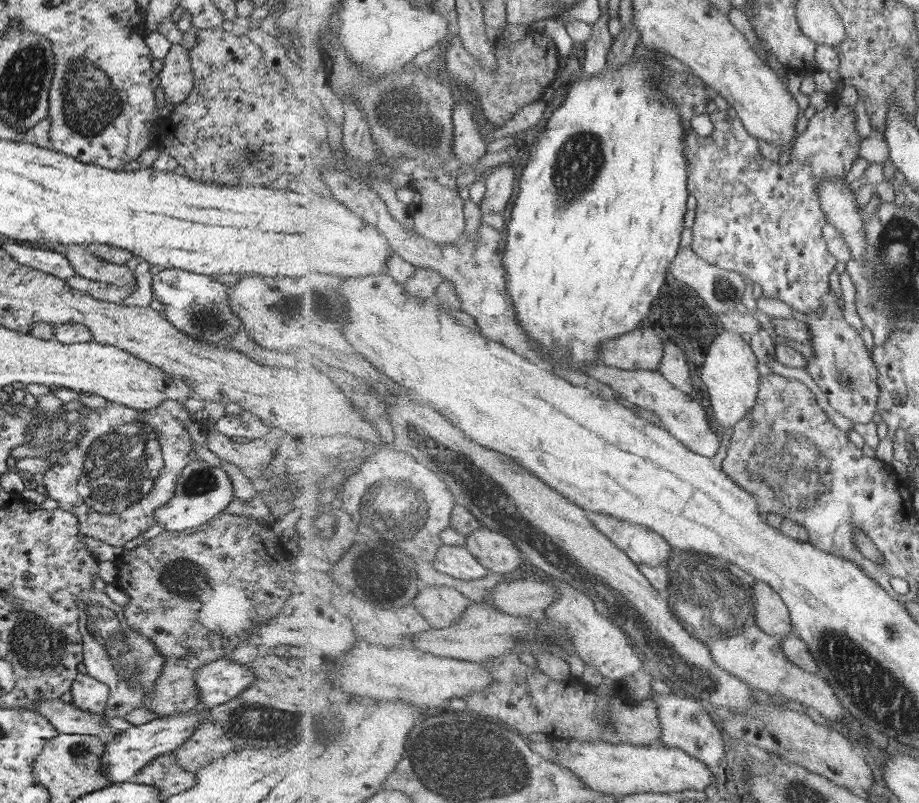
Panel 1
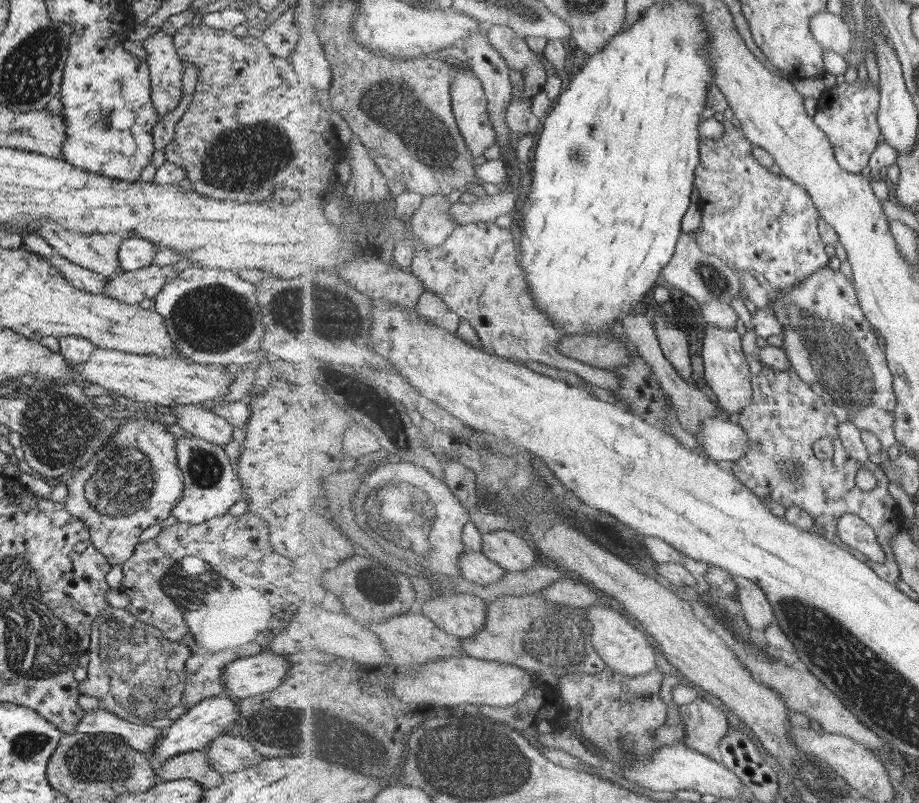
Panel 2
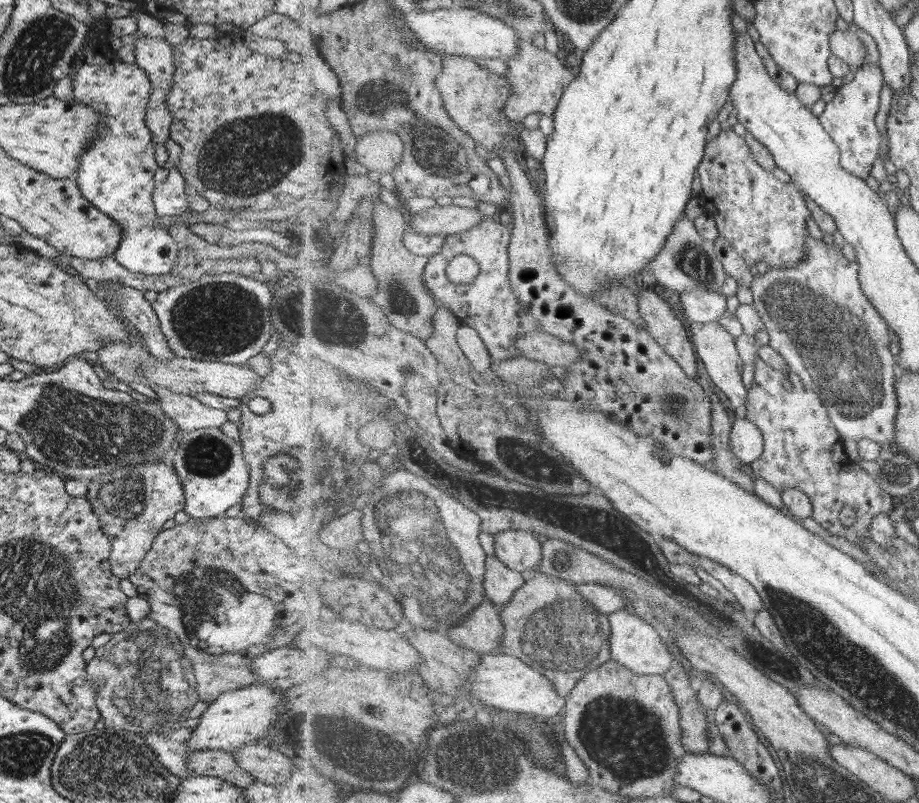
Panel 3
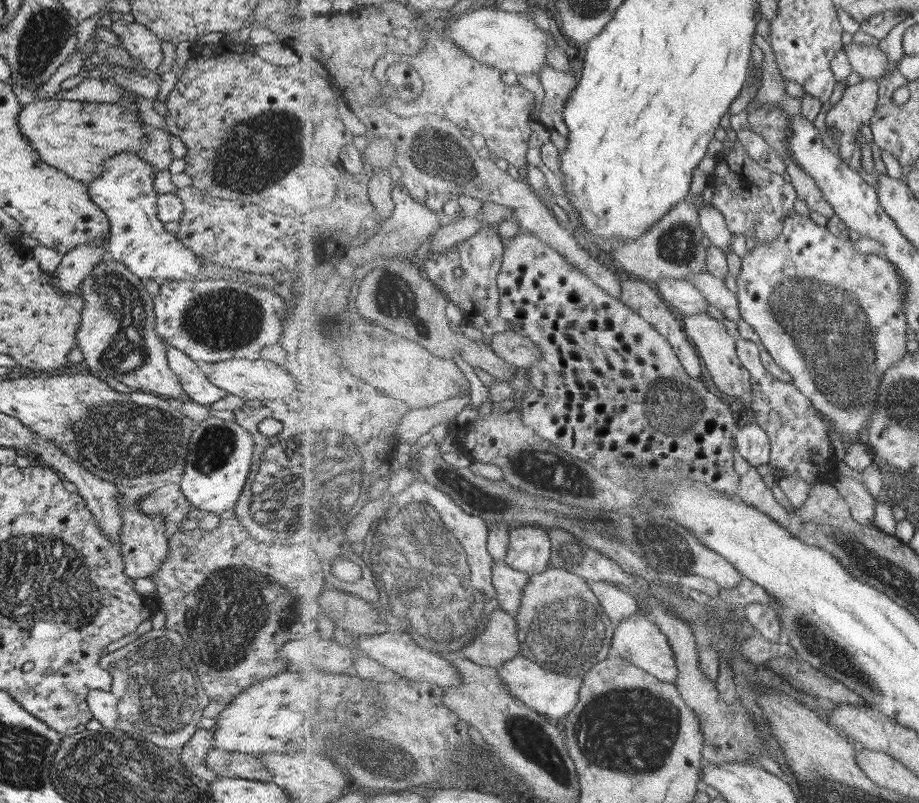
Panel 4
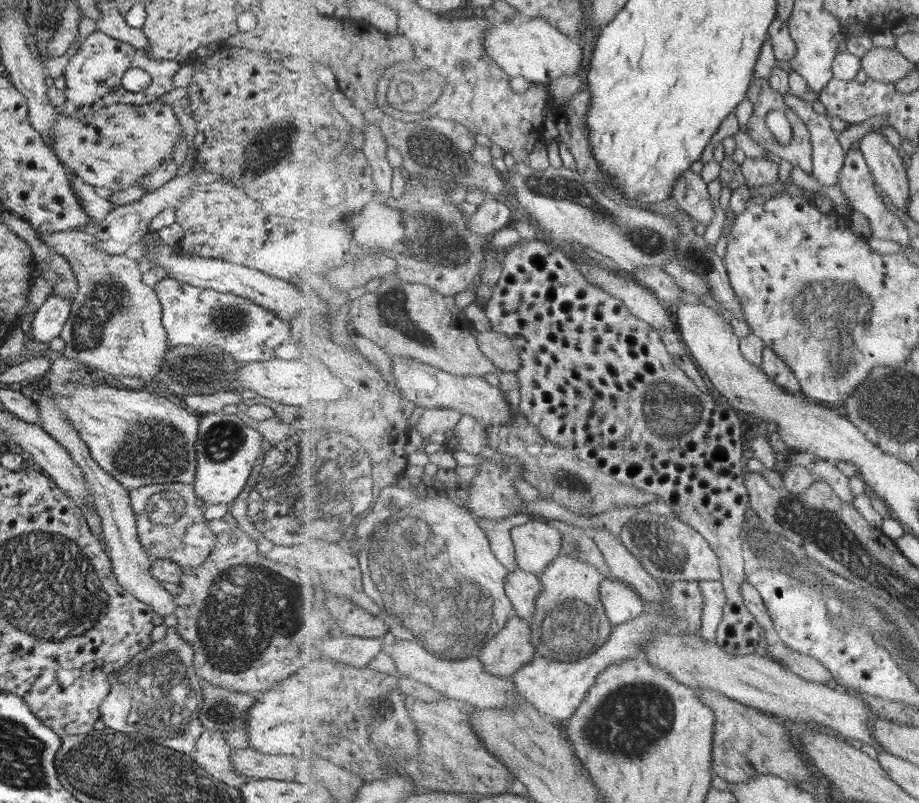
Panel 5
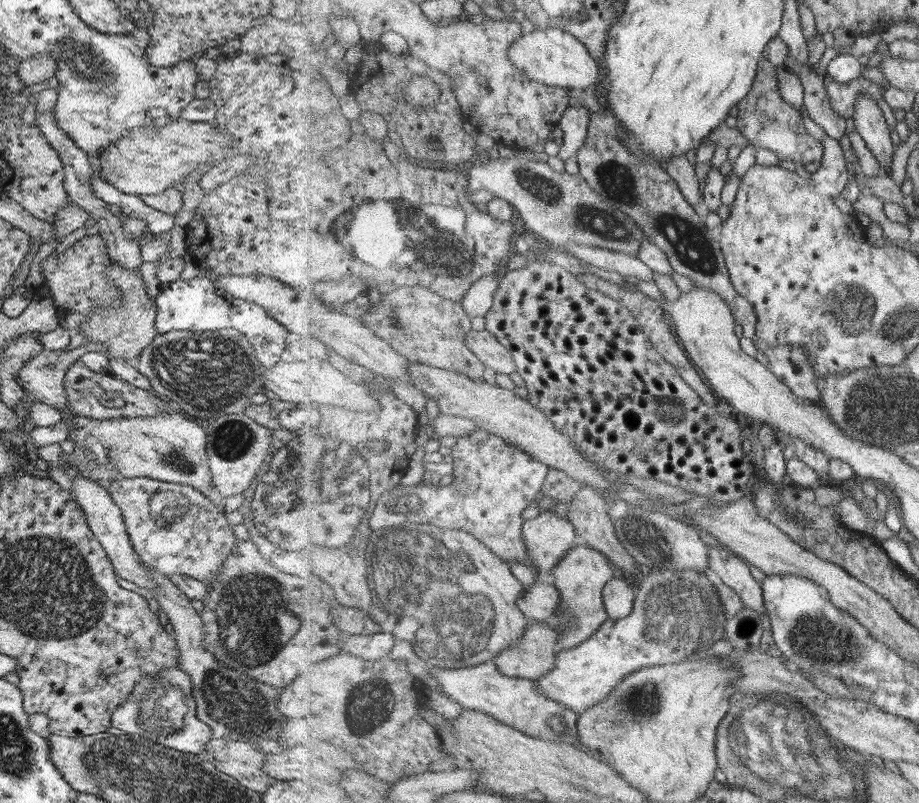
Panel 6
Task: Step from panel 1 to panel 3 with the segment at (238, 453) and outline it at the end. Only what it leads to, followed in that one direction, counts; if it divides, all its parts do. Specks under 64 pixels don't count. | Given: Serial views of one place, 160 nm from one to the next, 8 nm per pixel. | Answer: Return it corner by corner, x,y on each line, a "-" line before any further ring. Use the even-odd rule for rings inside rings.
155,388
154,392
161,397
164,413
182,432
203,427
220,428
226,421
225,411
205,406
195,397
163,388

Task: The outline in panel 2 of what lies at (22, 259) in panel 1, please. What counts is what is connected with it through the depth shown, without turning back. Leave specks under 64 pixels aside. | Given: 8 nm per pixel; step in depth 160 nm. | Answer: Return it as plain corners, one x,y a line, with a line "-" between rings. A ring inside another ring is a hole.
57,254
43,259
49,266
53,266
71,286
91,294
102,294
104,292
105,280
107,280
105,276
99,276
99,274
84,270

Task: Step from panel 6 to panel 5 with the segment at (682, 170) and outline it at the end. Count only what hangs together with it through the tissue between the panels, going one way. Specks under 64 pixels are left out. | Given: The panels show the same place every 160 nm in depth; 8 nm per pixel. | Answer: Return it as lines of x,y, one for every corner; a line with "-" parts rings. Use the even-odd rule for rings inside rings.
688,170
675,183
673,198
680,208
689,214
695,222
711,226
715,220
715,207
709,195
707,183
699,174

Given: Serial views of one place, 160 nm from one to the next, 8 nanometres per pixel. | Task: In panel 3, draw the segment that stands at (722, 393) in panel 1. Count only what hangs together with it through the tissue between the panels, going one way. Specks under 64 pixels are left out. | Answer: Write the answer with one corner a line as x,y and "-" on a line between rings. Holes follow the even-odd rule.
717,321
691,322
688,327
699,358
702,359
711,380
729,398
729,405
732,408
745,406
749,388
743,384
743,359
735,346
735,336
731,336

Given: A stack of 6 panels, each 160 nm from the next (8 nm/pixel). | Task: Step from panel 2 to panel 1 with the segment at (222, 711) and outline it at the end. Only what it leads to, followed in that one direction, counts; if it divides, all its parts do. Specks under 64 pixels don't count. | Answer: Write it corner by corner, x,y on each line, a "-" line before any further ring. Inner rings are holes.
198,702
193,709
183,712
183,714
154,719
151,722
132,726
132,728
106,737
105,751
99,757
99,762
101,762
101,770
108,778
108,784
132,780
147,763
160,755
171,753
171,751
183,745
193,735
197,725
207,720
209,710
209,708
203,706
203,703

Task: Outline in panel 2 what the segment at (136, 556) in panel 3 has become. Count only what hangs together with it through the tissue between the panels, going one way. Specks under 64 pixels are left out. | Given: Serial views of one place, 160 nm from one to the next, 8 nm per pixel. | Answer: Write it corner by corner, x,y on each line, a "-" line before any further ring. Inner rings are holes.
125,418
118,430
110,436
108,443
97,451
92,464
72,468
67,474
56,478
56,484
67,488
65,510
88,528
90,541
110,566
123,564
133,554
139,534
145,528
165,520
180,501
183,481
176,461
176,440
164,429
164,425
147,419

